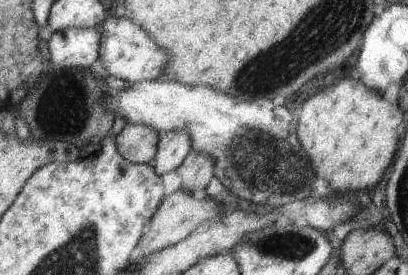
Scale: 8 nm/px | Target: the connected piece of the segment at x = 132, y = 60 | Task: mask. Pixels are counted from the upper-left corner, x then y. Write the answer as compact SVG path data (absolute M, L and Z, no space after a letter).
M108 16L97 28L103 35L100 60L108 74L130 84L155 80L171 65L172 55L129 16Z

